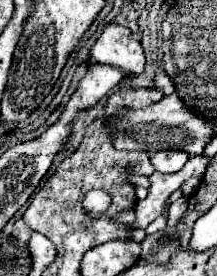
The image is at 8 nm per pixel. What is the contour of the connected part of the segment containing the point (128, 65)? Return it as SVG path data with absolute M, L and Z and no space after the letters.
M107 24L91 46L91 58L101 64L121 68L125 74L137 74L145 68L145 54L131 30L119 24Z

